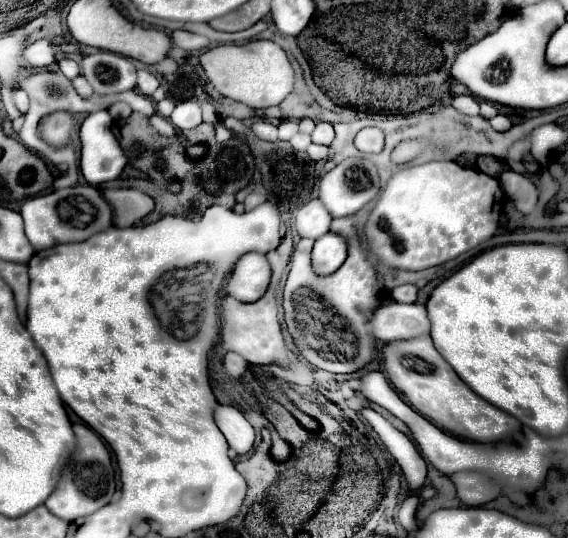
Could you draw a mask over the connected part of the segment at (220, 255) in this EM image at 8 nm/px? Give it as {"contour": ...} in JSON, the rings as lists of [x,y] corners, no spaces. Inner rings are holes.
{"contour":[[[265,201],[259,207],[255,207],[255,211],[247,211],[247,213],[233,213],[231,209],[225,207],[209,207],[205,209],[201,219],[187,219],[181,215],[165,215],[155,223],[149,225],[139,225],[139,227],[127,227],[127,229],[119,229],[119,227],[109,227],[107,231],[101,231],[97,235],[93,235],[91,239],[83,241],[83,243],[65,243],[65,245],[57,245],[51,247],[47,251],[35,253],[33,259],[29,261],[29,277],[31,277],[31,293],[29,293],[29,309],[27,309],[27,331],[31,333],[35,345],[43,351],[55,387],[61,395],[61,399],[77,413],[77,417],[81,417],[95,433],[99,433],[113,449],[115,457],[117,457],[117,465],[121,471],[121,481],[123,481],[123,495],[121,501],[129,503],[129,507],[133,507],[133,511],[141,511],[141,521],[149,519],[151,513],[157,513],[159,507],[169,507],[169,505],[177,505],[181,503],[181,497],[185,491],[189,489],[203,489],[213,481],[213,471],[217,471],[215,467],[221,463],[221,459],[227,457],[227,443],[225,437],[217,431],[217,425],[213,423],[213,407],[217,405],[215,395],[211,391],[209,385],[209,351],[213,349],[215,341],[213,335],[205,337],[205,335],[195,335],[187,341],[179,341],[169,333],[163,333],[163,327],[159,325],[155,311],[149,303],[149,291],[151,287],[157,283],[157,279],[169,271],[169,269],[179,269],[179,267],[193,267],[197,263],[215,263],[225,259],[225,267],[231,267],[239,255],[245,255],[251,249],[269,249],[273,251],[279,243],[281,243],[281,211],[273,201]]]}

